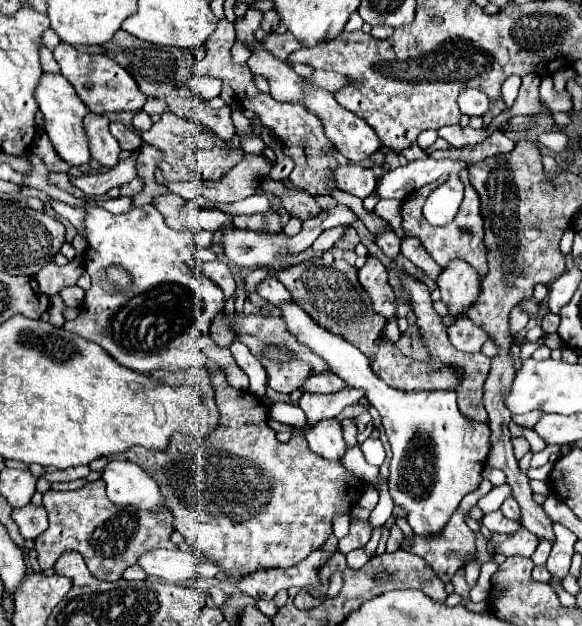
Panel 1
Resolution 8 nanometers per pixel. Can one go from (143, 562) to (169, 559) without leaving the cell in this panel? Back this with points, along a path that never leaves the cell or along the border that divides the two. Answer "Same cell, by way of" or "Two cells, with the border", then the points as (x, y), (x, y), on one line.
Same cell, by way of (158, 563)

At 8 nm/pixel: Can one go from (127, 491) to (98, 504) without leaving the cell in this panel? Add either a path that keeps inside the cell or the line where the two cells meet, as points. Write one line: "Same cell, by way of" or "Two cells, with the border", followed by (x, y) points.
Two cells, with the border (102, 479), (106, 484), (107, 498), (117, 506), (134, 507), (134, 509), (146, 510), (150, 513), (160, 513), (166, 509)

